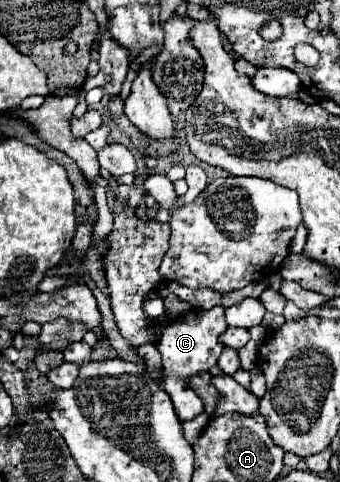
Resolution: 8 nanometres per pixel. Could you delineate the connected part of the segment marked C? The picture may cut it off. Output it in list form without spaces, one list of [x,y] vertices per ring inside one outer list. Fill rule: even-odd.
[[[212,307],[208,311],[192,309],[192,311],[188,311],[188,315],[182,315],[180,319],[172,321],[162,331],[158,351],[162,355],[162,365],[164,365],[164,389],[172,397],[172,403],[174,403],[174,409],[176,409],[180,421],[190,421],[204,411],[202,399],[188,387],[186,379],[216,365],[216,361],[224,349],[224,345],[218,341],[218,337],[226,331],[226,327],[228,325],[224,319],[224,307]]]

